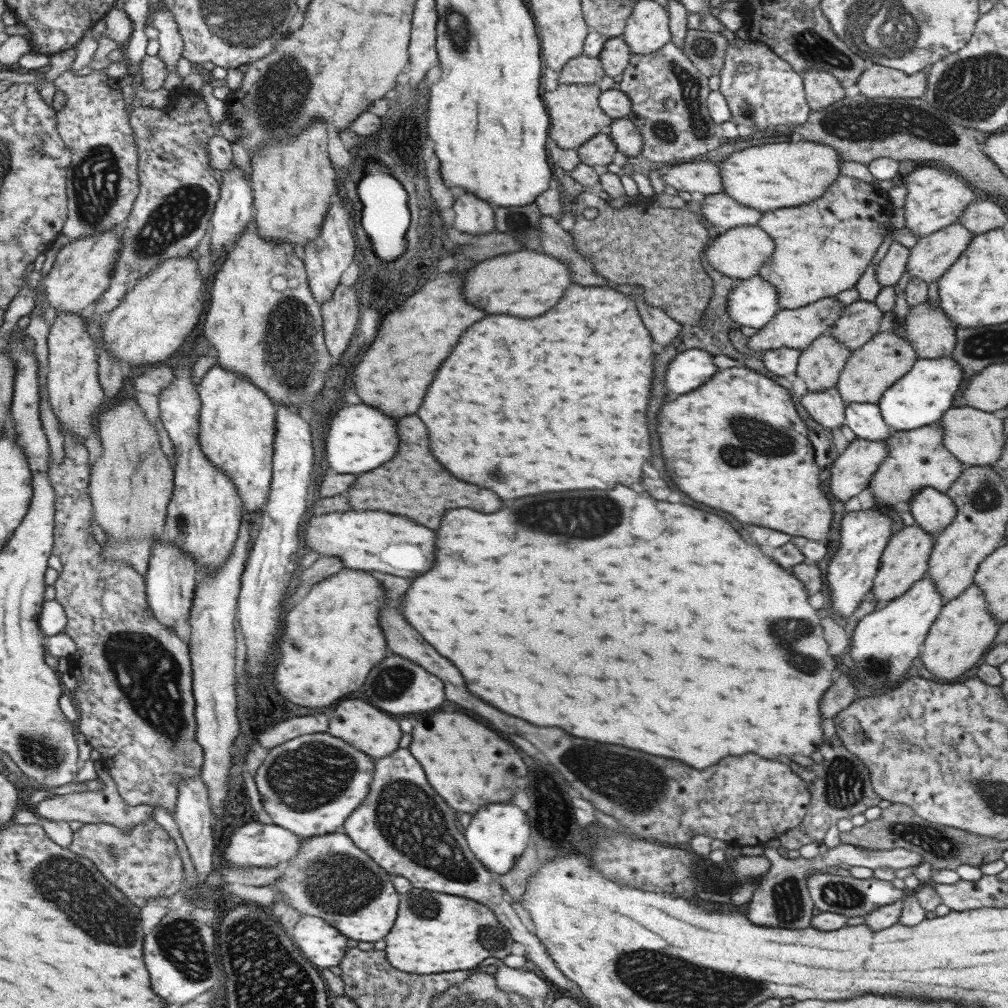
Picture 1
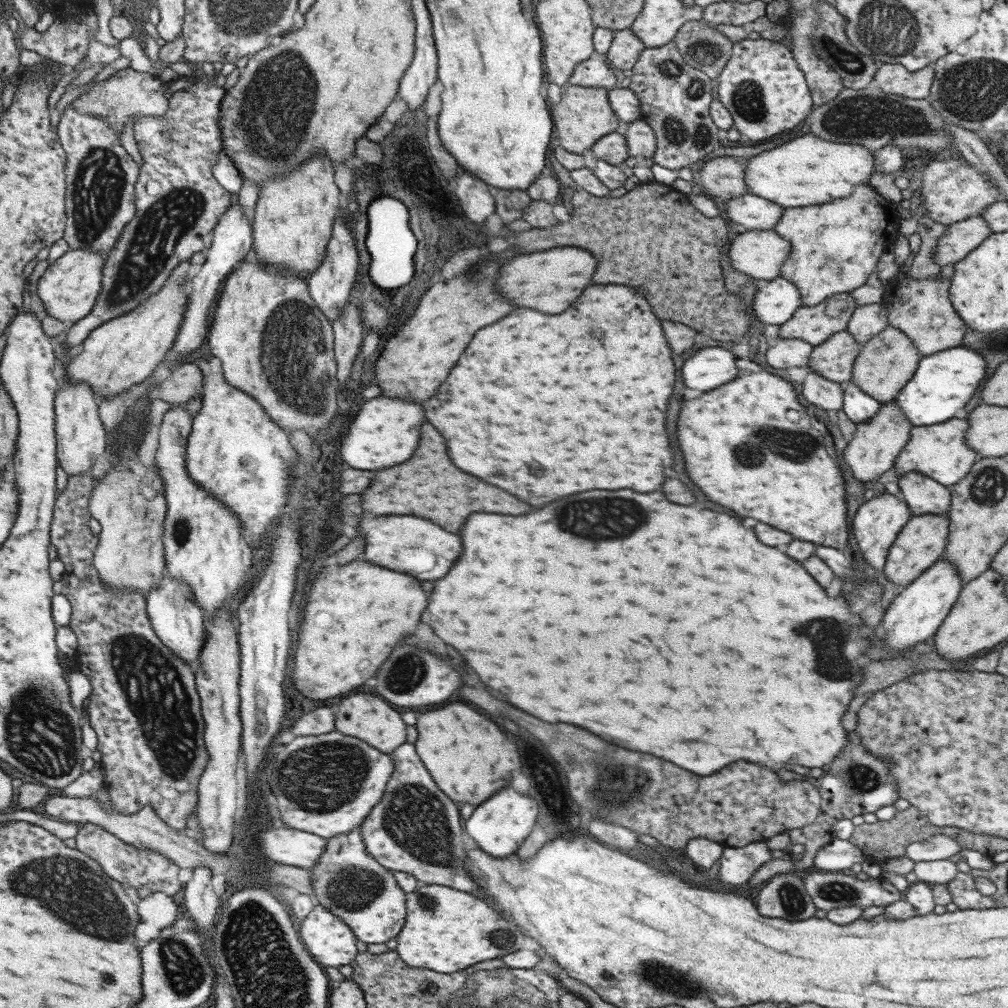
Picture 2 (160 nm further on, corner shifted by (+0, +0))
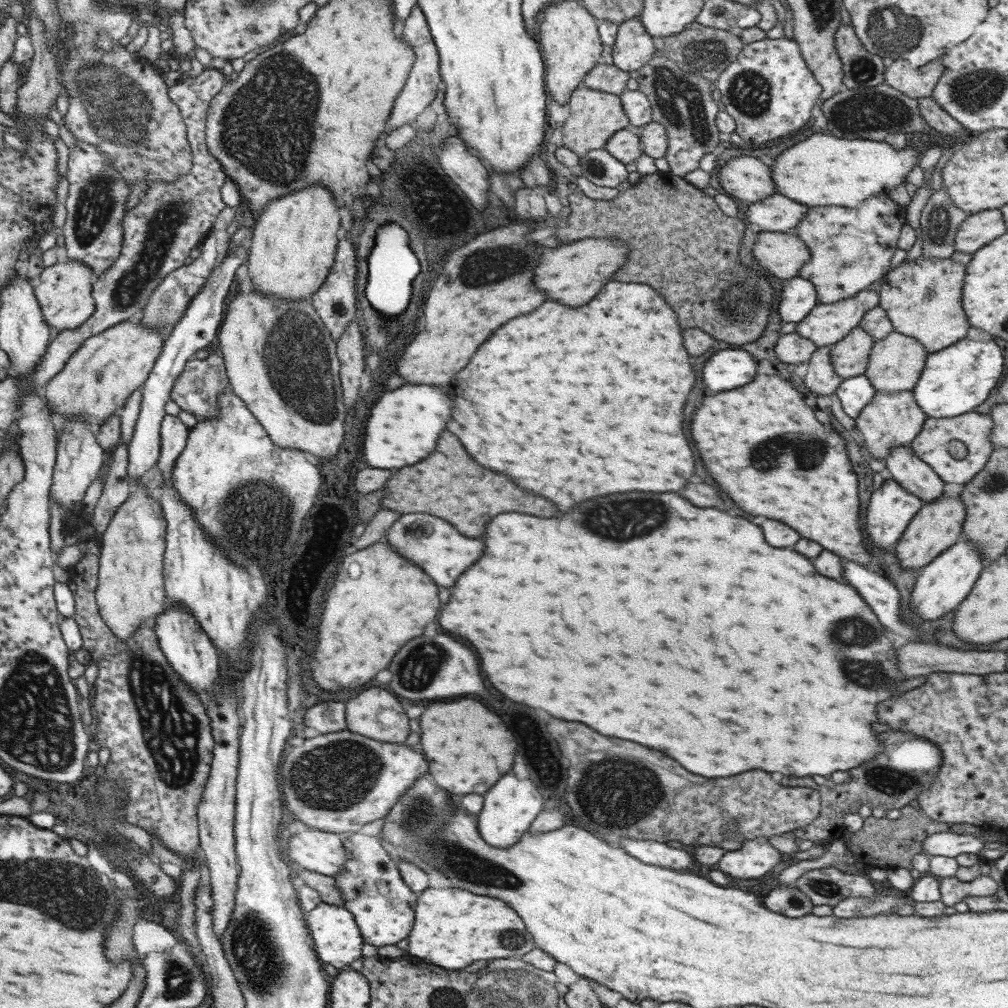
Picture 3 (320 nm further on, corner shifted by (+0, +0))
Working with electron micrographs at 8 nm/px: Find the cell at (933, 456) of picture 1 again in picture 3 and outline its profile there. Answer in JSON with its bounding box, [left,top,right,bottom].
[909,411,993,484]

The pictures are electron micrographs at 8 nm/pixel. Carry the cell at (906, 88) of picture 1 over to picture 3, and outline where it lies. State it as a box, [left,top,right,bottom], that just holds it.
[883,58,943,99]

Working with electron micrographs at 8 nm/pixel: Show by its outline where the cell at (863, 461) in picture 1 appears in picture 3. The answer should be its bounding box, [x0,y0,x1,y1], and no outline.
[854,391,926,460]

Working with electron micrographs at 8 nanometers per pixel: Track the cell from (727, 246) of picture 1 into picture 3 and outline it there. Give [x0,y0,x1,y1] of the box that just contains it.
[752,230,809,280]

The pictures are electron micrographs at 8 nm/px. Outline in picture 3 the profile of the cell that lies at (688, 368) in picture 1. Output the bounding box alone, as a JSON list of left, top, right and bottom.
[701,349,757,392]

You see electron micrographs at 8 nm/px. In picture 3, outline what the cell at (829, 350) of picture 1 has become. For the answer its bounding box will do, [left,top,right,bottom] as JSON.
[829,327,875,379]

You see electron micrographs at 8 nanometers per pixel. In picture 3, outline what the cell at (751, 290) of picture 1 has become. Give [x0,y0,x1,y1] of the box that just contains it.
[776,276,818,323]

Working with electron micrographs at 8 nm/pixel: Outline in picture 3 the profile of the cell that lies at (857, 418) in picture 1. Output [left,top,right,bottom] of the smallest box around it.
[834,375,876,419]

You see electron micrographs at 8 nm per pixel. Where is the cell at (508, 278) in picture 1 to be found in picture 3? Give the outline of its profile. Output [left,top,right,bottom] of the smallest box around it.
[533,238,629,306]

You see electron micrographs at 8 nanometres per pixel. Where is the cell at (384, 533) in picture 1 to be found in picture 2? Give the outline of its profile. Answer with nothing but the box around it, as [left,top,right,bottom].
[355,516,461,580]

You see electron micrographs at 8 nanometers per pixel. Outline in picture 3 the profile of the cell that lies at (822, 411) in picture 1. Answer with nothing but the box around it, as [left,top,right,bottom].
[802,347,842,396]

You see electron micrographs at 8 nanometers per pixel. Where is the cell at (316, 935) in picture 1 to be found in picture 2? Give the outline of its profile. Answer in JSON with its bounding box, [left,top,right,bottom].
[296,904,358,967]

